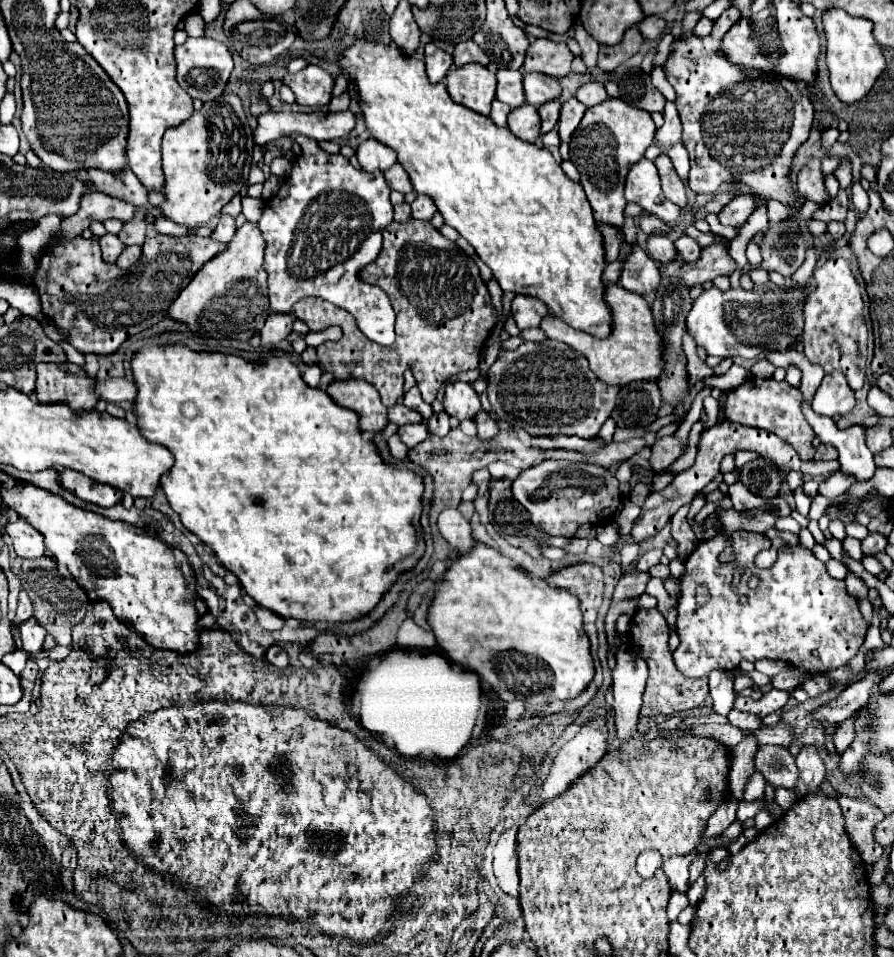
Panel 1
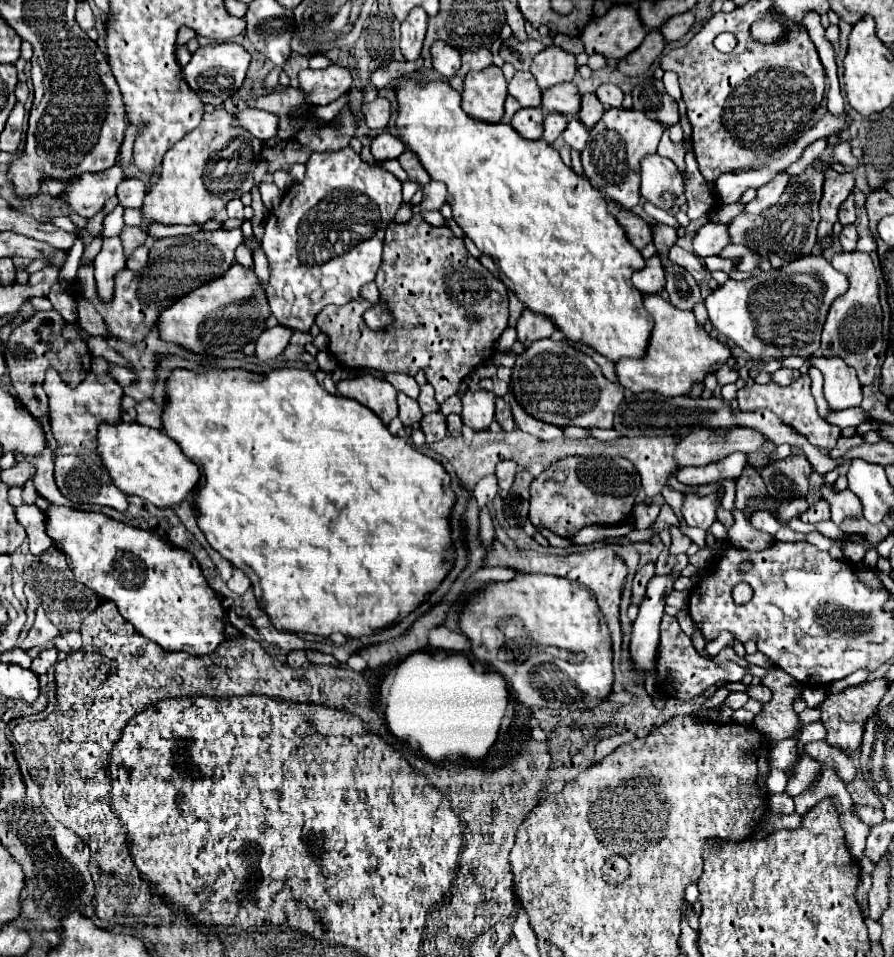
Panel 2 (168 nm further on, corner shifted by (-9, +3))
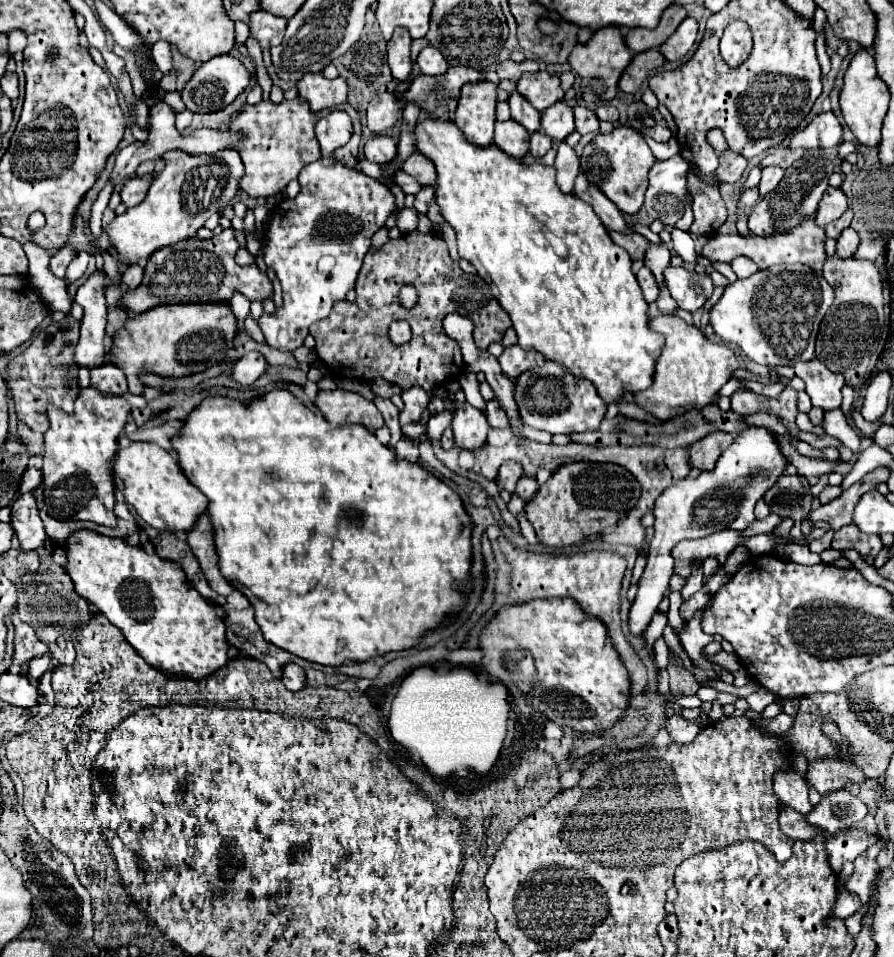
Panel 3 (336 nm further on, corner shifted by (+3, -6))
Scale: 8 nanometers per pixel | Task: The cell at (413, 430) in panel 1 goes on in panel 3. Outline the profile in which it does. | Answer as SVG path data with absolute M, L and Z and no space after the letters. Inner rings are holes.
M442 410L442 412L434 412L432 418L428 420L428 426L426 426L426 434L428 438L436 438L440 440L442 432L452 424L452 412L450 410Z

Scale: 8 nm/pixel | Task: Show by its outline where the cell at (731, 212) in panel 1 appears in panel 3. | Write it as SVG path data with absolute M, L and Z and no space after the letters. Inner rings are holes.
M768 166L762 170L762 180L760 180L760 196L766 196L770 190L778 186L778 182L784 176L784 168L780 166Z

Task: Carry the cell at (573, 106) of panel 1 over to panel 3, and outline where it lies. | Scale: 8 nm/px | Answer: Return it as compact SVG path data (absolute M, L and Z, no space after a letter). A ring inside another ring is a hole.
M574 106L574 116L576 116L576 130L584 136L588 132L598 132L598 116L584 108L584 106Z

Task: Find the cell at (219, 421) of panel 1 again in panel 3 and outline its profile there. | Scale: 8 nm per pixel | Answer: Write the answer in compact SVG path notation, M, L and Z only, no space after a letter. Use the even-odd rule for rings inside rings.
M274 390L266 396L244 404L232 398L208 396L202 404L192 410L188 420L184 422L180 436L172 440L174 452L180 460L180 466L186 478L200 488L200 492L210 500L208 512L214 524L214 540L220 558L220 572L226 580L230 580L236 588L248 588L258 600L268 606L276 606L278 610L256 608L256 622L264 632L264 640L298 656L308 662L326 664L326 666L342 666L344 662L366 662L370 658L408 650L420 644L422 636L434 628L444 628L452 622L464 608L468 594L472 592L470 580L470 564L472 564L472 518L462 506L462 498L456 490L446 486L434 474L430 474L420 464L410 464L406 460L396 458L396 454L378 442L372 430L360 424L332 426L318 412L308 410L294 394L286 390ZM240 442L248 442L248 448L256 450L238 450Z

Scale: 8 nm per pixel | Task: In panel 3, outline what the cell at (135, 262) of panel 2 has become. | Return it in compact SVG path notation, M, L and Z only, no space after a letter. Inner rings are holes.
M136 264L136 266L126 268L126 272L122 274L122 282L124 282L130 290L134 290L134 288L138 288L138 284L142 284L142 276L144 276L144 268Z

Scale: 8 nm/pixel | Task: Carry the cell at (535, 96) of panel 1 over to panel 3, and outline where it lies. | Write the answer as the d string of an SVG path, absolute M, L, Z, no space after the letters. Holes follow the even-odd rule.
M558 102L542 114L542 132L546 132L552 140L564 142L568 134L574 132L574 114L572 108L564 102Z

